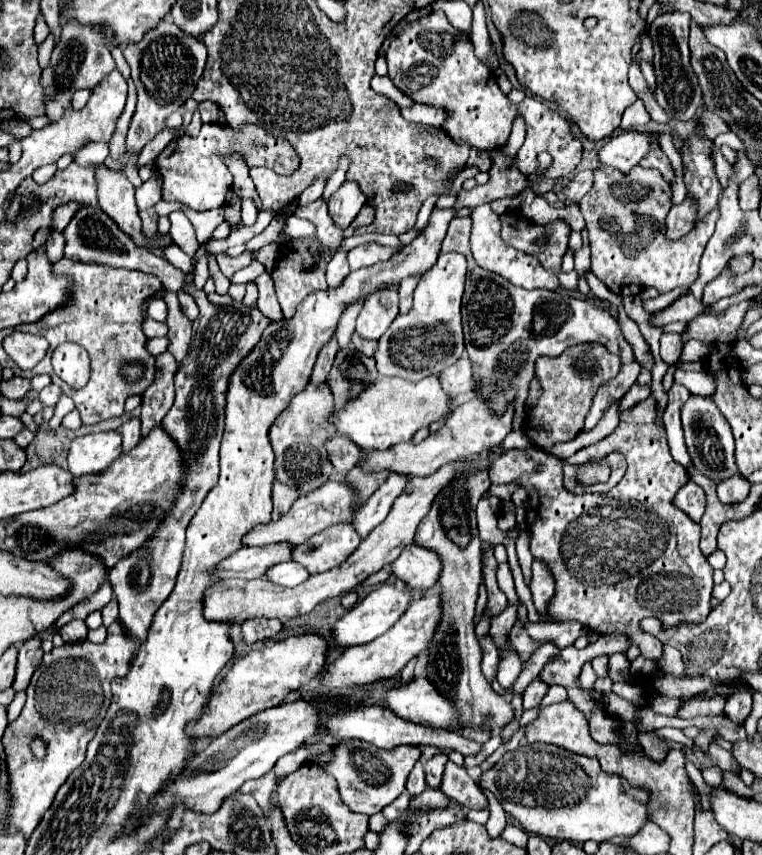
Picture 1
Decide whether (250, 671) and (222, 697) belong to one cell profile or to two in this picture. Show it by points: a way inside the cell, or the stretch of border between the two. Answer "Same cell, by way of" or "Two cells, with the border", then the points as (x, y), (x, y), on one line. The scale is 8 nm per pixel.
Same cell, by way of (236, 686)

